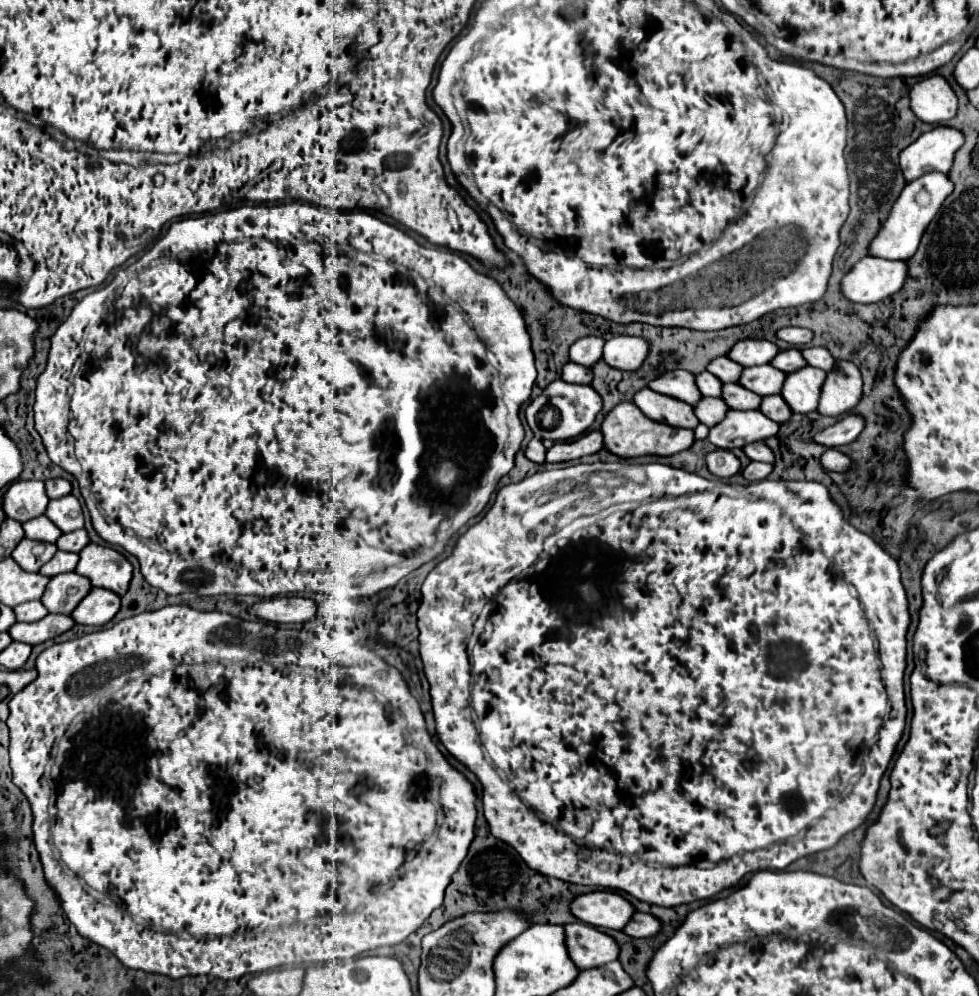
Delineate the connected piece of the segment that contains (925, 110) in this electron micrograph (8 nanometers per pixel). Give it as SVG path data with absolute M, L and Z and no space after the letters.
M934 74L912 86L910 108L924 124L944 124L956 116L958 100L950 84L942 76Z

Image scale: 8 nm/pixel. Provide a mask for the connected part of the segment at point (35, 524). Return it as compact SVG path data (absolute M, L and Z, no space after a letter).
M36 516L22 524L24 536L30 540L42 540L42 542L56 542L62 534L46 516Z

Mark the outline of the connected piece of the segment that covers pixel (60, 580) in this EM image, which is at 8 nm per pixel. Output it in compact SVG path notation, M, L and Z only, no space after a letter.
M70 572L50 578L46 592L40 600L52 614L70 614L90 590L92 586L88 578Z

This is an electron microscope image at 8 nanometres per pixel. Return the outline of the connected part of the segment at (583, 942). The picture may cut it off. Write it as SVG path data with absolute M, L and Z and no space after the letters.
M584 922L564 926L566 950L578 970L598 968L612 960L618 960L618 944L604 932Z

